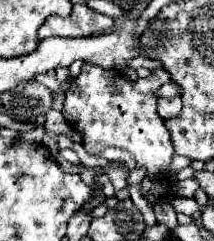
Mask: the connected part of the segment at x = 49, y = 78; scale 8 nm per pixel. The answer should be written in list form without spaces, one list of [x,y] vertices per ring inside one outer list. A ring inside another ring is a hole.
[[[49,71],[48,73],[37,75],[34,80],[38,83],[46,85],[50,91],[58,91],[58,89],[60,89],[60,81],[56,79],[55,71]]]

